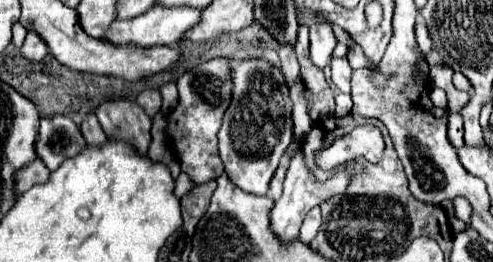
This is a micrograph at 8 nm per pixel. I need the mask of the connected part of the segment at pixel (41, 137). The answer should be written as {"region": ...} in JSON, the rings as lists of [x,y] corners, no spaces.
{"region":[[[52,115],[40,121],[36,151],[50,171],[56,171],[64,159],[78,155],[82,145],[86,145],[86,141],[72,119]]]}

